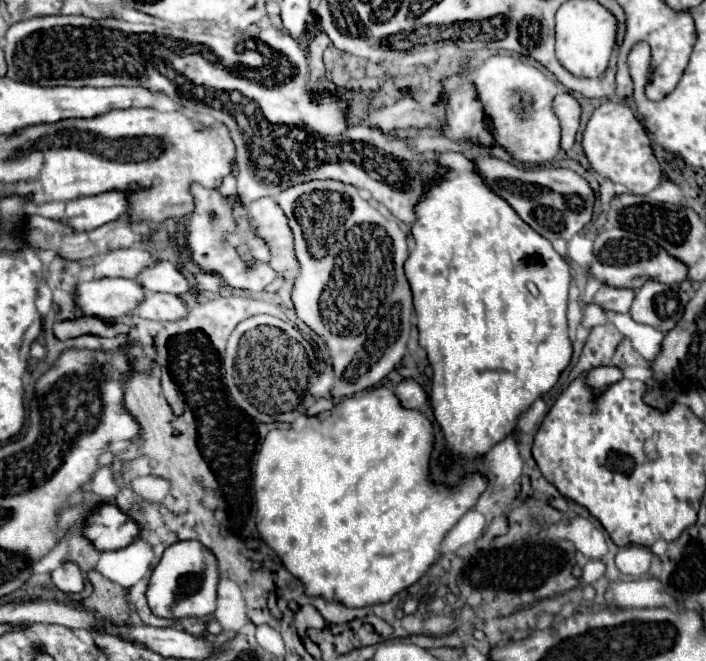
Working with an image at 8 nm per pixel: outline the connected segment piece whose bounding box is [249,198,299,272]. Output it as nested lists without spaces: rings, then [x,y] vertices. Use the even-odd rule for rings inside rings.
[[[261,198],[249,206],[249,216],[259,234],[271,242],[271,268],[275,272],[297,272],[299,264],[293,252],[293,232],[285,220],[285,212],[281,212],[281,206],[271,198]]]

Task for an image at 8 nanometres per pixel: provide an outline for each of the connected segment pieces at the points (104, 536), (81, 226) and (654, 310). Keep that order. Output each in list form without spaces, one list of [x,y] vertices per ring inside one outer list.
[[[101,502],[85,520],[83,536],[97,552],[123,550],[141,534],[139,524],[119,506]]]
[[[109,190],[97,196],[83,196],[67,202],[65,222],[73,230],[93,230],[117,220],[129,210],[129,192]]]
[[[647,280],[643,288],[635,294],[629,312],[635,322],[653,326],[661,332],[669,332],[681,320],[681,314],[689,300],[689,294],[683,292],[677,284],[669,286],[655,280]]]

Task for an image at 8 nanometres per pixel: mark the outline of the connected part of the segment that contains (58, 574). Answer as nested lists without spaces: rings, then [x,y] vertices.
[[[65,562],[57,570],[53,570],[51,580],[53,580],[55,588],[59,588],[65,594],[75,594],[75,592],[83,590],[83,572],[73,562]]]

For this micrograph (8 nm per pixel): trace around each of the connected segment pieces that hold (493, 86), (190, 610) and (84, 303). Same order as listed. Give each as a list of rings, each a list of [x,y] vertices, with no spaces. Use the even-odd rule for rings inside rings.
[[[495,54],[485,60],[481,68],[477,68],[473,76],[473,84],[477,88],[479,100],[483,102],[485,114],[491,120],[491,130],[495,140],[507,148],[513,158],[517,158],[523,164],[543,164],[553,160],[561,150],[561,126],[557,120],[557,114],[553,112],[553,98],[557,96],[557,82],[547,76],[537,66],[525,64],[521,58],[507,56],[507,54]],[[513,90],[525,90],[535,100],[531,104],[531,116],[519,118],[517,112],[513,112],[515,106],[521,106],[519,98]]]
[[[195,540],[177,542],[163,552],[161,562],[155,566],[147,590],[147,602],[155,616],[181,620],[187,616],[211,616],[217,600],[217,560]]]
[[[101,278],[93,282],[81,282],[77,286],[77,304],[83,314],[97,316],[101,320],[117,320],[133,314],[137,304],[145,300],[149,292],[135,280],[127,278]]]

